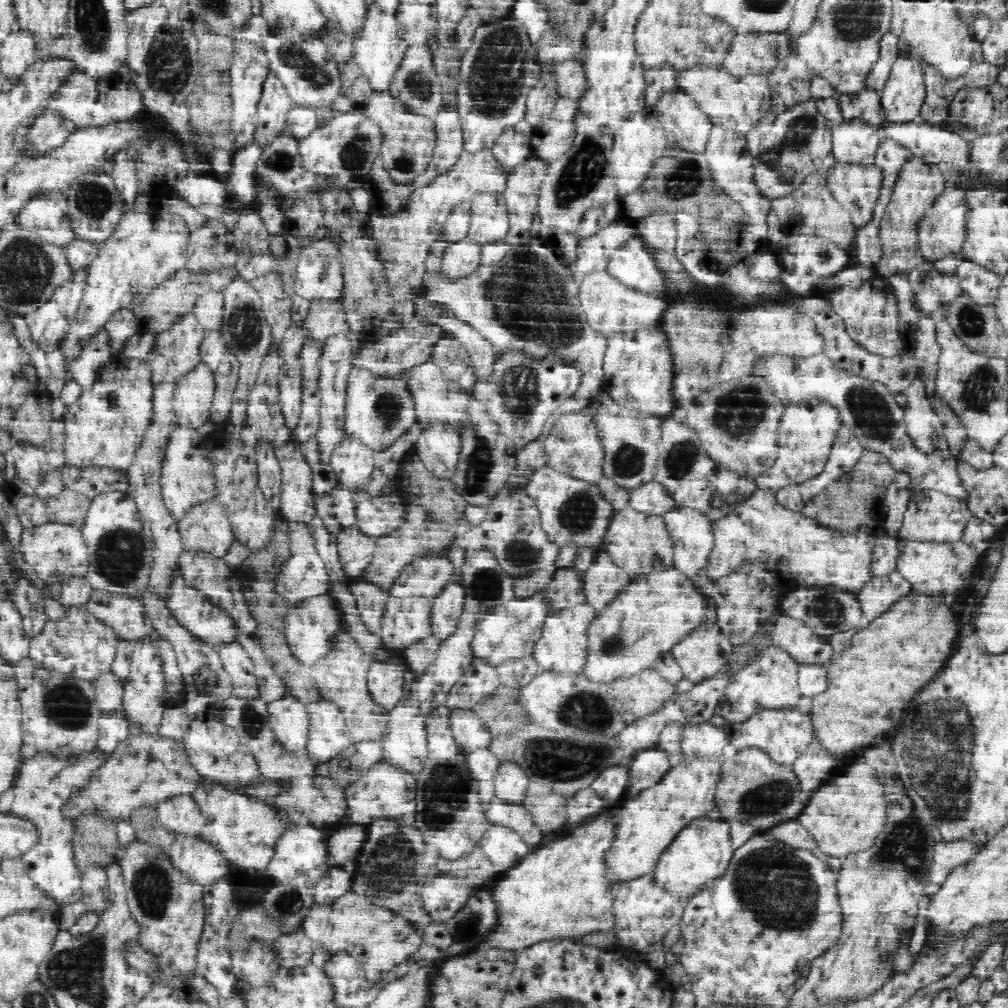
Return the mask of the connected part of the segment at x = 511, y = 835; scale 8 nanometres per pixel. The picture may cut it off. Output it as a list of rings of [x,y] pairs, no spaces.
[[[490,825],[478,846],[496,868],[510,866],[534,850],[523,841],[522,835],[504,825]]]

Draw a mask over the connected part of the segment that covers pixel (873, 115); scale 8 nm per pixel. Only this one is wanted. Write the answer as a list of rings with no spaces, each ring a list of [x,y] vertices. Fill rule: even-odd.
[[[866,88],[856,93],[836,94],[840,114],[845,120],[862,119],[866,122],[876,122],[877,126],[886,121],[882,116],[880,93],[873,89]]]

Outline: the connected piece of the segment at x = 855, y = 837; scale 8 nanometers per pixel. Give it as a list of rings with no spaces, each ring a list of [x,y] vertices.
[[[859,760],[850,766],[850,774],[844,778],[832,778],[834,784],[822,786],[814,792],[812,802],[808,802],[804,814],[797,821],[812,833],[820,844],[822,853],[828,857],[845,858],[846,856],[869,850],[886,826],[888,805],[884,784],[878,780],[874,766]]]

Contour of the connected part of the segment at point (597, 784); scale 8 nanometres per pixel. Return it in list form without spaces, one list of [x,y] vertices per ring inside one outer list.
[[[616,764],[602,770],[591,786],[600,798],[618,800],[624,792],[629,792],[629,766]]]

